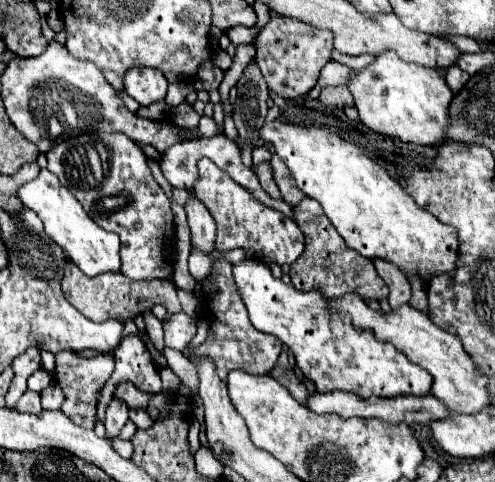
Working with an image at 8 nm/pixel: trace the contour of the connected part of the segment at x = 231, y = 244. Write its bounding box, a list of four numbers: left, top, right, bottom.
[195,158,303,264]

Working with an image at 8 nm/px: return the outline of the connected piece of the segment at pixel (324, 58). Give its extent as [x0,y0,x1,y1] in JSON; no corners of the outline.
[255,16,335,100]

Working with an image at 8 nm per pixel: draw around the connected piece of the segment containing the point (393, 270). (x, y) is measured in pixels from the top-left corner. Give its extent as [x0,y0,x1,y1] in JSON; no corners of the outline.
[373,260,411,308]

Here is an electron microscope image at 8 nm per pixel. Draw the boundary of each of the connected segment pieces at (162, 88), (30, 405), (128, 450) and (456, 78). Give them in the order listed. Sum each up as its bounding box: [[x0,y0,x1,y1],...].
[[123,66,169,106],[15,390,41,414],[111,438,133,458],[445,66,469,94]]

